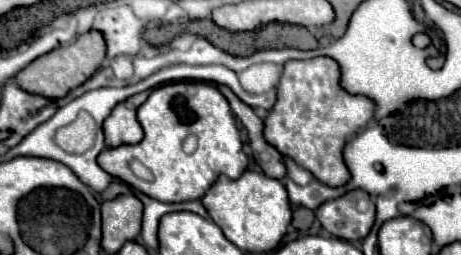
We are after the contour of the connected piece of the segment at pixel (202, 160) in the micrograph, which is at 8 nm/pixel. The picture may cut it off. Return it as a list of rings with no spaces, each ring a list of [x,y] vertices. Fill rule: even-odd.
[[[173,82],[155,88],[145,104],[137,110],[137,120],[145,130],[145,138],[135,146],[117,146],[105,148],[97,162],[111,176],[127,182],[129,186],[141,190],[147,196],[153,196],[161,202],[185,202],[199,200],[207,192],[207,188],[217,180],[219,174],[235,180],[247,168],[247,156],[243,152],[241,136],[225,96],[207,82]],[[193,114],[193,120],[189,118]],[[188,137],[197,139],[197,150],[193,154],[185,154],[183,142]],[[139,160],[147,166],[155,180],[145,182],[137,178],[129,164]]]

